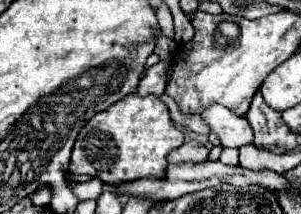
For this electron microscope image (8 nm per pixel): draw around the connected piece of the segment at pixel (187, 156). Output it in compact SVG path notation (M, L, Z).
M186 141L176 151L168 153L168 163L182 165L182 163L204 163L208 159L208 149L198 141Z

